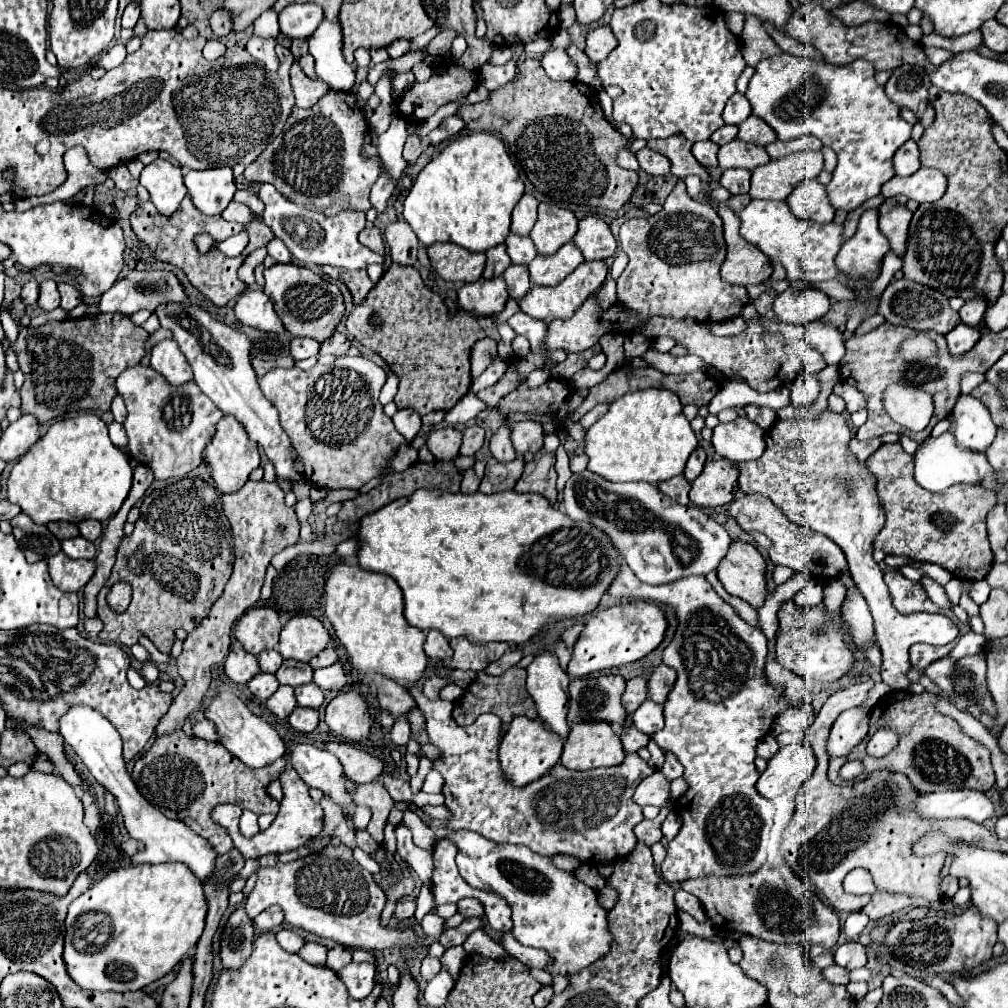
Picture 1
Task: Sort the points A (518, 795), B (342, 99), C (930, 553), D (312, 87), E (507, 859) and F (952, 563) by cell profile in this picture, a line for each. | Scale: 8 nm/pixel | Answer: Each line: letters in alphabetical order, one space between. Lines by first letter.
A
B
C F
D
E

